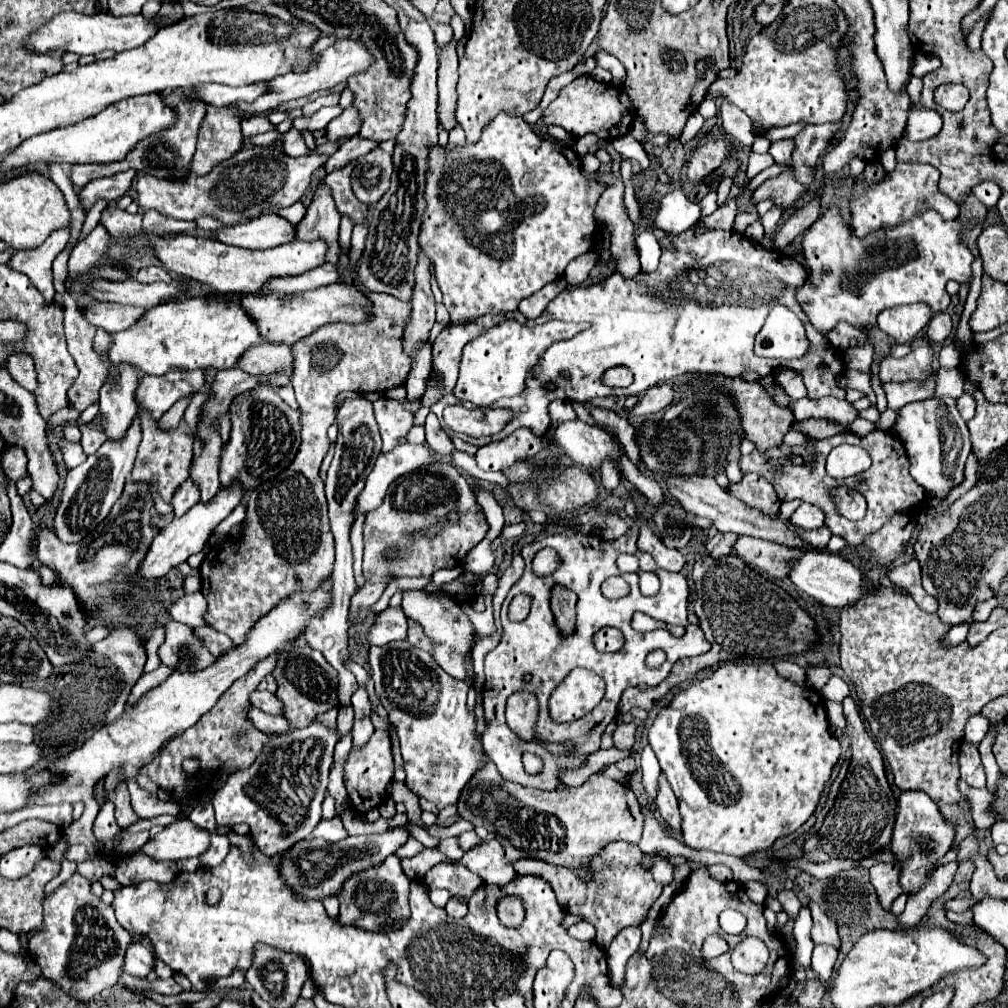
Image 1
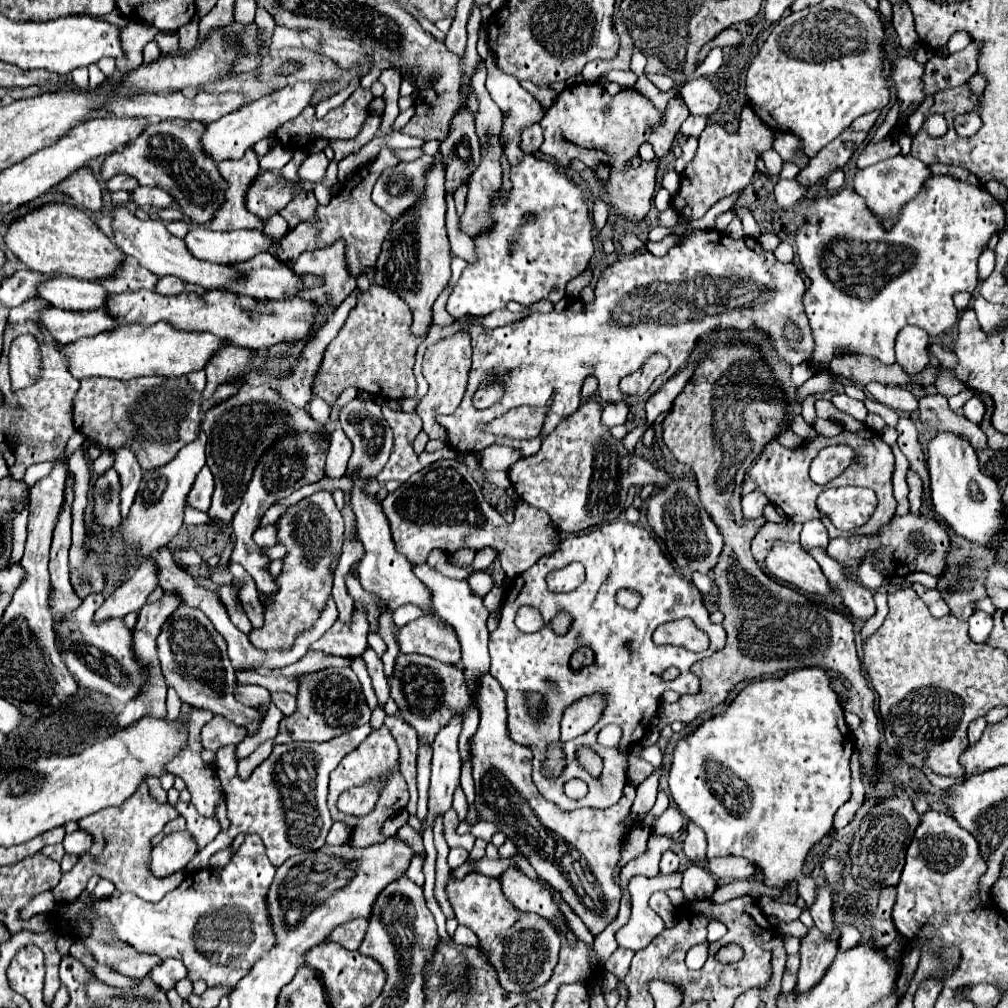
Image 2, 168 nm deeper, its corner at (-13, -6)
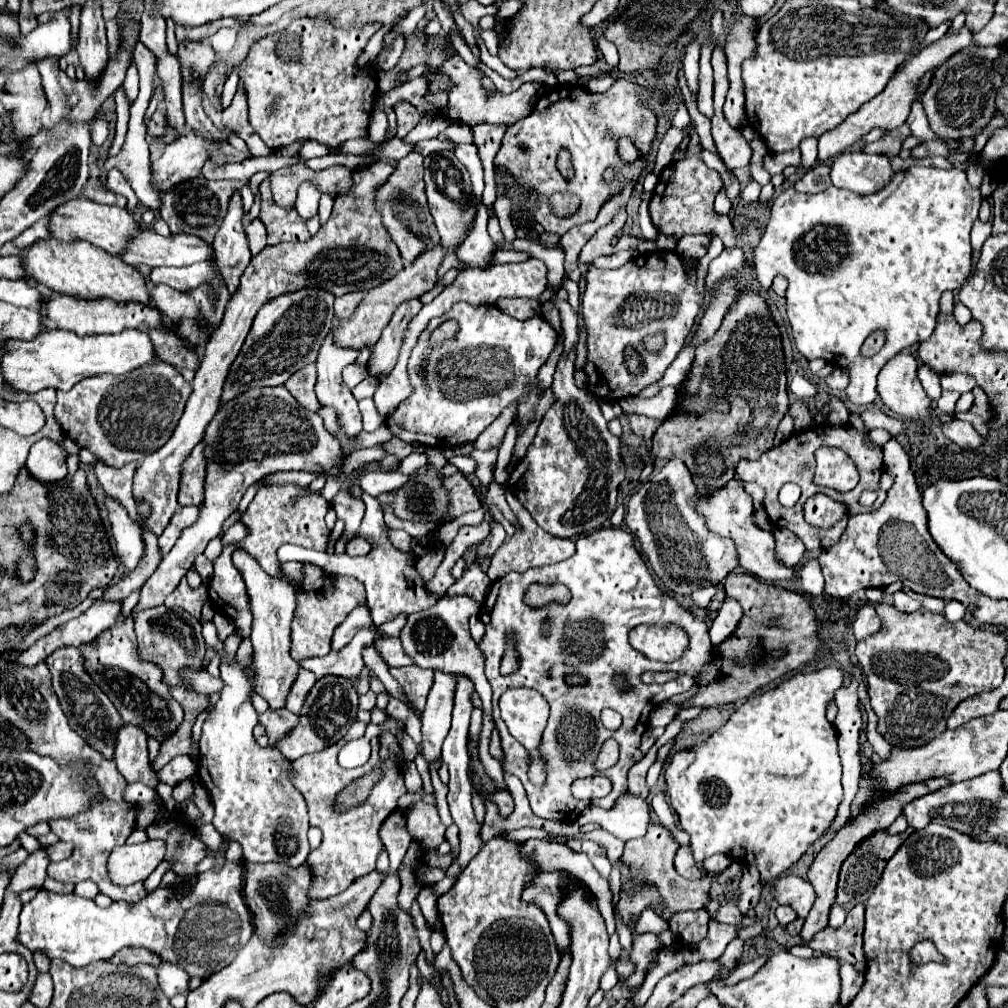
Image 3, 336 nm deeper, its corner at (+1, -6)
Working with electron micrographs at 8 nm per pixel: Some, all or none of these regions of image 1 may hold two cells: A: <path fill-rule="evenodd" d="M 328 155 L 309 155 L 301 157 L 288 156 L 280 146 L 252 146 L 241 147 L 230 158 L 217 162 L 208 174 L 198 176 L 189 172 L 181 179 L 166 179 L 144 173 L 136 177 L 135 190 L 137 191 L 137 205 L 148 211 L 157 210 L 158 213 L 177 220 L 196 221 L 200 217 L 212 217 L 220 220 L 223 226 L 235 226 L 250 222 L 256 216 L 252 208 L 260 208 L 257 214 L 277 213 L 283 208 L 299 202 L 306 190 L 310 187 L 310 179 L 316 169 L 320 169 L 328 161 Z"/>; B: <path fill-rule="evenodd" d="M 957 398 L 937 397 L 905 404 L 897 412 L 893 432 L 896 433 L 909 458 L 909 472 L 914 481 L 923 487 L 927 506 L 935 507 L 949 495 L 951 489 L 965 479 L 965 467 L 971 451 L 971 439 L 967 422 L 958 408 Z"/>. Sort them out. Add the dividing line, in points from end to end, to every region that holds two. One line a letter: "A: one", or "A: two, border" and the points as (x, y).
A: one
B: one

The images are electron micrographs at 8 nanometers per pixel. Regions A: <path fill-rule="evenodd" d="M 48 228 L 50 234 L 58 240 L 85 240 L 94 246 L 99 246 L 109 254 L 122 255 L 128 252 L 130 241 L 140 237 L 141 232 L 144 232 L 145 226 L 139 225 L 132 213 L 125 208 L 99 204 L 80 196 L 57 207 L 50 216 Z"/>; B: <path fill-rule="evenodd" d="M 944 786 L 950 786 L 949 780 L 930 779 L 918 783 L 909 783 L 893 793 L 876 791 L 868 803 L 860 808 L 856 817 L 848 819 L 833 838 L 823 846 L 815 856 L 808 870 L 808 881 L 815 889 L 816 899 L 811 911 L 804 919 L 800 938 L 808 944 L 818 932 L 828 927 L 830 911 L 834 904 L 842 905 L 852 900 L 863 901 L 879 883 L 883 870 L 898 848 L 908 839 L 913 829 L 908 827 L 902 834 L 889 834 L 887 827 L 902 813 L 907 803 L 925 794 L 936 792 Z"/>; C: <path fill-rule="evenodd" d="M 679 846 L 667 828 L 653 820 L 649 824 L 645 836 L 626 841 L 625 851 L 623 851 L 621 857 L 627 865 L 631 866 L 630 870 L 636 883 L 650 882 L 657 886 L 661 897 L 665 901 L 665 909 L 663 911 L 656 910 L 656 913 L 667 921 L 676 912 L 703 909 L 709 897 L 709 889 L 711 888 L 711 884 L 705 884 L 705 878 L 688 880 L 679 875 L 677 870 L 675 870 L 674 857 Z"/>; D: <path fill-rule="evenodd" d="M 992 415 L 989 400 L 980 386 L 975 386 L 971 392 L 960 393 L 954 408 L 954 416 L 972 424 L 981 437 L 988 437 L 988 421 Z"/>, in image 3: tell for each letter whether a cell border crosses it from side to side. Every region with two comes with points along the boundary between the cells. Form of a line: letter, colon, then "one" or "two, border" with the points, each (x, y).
A: one
B: two, border (886, 829), (878, 829), (867, 835), (842, 862), (837, 875), (835, 903)
C: one
D: two, border (972, 392), (973, 400), (970, 407), (957, 416)

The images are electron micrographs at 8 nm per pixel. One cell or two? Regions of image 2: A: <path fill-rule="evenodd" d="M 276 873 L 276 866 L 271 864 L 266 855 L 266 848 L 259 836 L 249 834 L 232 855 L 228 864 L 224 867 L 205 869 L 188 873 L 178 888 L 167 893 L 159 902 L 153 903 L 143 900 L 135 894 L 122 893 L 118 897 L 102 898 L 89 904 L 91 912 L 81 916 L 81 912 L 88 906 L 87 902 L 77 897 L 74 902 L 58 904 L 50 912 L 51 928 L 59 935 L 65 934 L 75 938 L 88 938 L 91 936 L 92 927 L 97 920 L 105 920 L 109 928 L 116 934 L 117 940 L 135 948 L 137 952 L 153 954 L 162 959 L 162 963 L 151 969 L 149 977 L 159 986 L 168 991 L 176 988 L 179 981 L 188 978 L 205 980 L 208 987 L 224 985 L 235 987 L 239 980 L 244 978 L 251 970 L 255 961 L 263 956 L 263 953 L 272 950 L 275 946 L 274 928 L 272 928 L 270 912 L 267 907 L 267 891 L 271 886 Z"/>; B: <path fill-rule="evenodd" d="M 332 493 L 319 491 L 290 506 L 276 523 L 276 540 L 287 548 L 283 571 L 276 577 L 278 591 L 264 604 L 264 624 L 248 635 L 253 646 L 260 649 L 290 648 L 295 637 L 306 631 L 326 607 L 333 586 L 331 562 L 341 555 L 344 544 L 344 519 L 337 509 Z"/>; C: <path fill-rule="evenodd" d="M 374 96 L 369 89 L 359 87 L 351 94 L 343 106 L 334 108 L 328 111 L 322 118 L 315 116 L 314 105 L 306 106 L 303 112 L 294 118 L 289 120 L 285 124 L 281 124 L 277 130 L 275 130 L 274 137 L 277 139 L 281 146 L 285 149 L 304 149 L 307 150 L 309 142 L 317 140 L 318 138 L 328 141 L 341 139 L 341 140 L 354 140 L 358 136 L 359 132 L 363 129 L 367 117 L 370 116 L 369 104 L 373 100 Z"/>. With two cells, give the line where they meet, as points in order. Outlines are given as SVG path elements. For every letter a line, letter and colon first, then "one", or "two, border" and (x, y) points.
A: two, border (162, 959), (166, 957), (179, 959), (185, 966), (188, 977)
B: one
C: one

